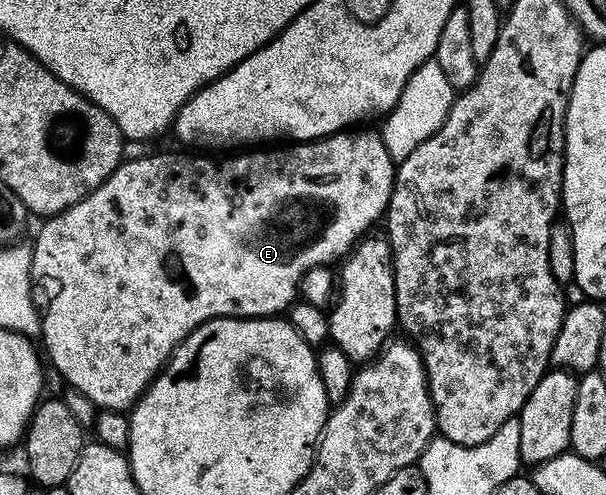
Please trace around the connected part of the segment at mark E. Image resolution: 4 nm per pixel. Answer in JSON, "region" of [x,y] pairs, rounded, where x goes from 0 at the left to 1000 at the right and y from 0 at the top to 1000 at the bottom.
{"region":[[[586,267],[546,271],[518,287],[474,291],[469,303],[421,299],[413,307],[388,307],[363,317],[368,319],[363,327],[355,315],[320,319],[315,307],[249,311],[244,319],[211,317],[198,327],[158,384],[147,388],[147,396],[97,432],[83,434],[51,497],[51,560],[58,566],[71,562],[71,578],[78,584],[78,628],[73,624],[68,634],[68,699],[71,691],[76,729],[91,739],[116,786],[147,800],[163,828],[210,832],[276,737],[282,713],[347,642],[446,642],[465,636],[488,608],[500,560],[518,537],[545,539],[546,529],[558,531],[571,521],[586,503],[586,491],[611,467],[606,463],[637,434],[652,378],[653,321],[642,315],[630,269],[579,269]]]}

